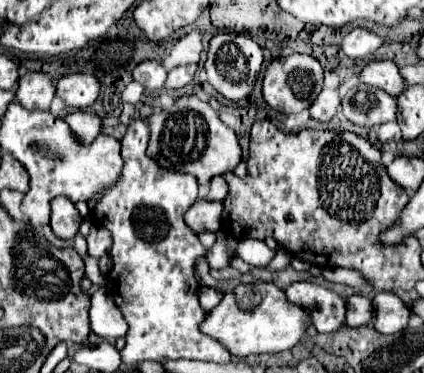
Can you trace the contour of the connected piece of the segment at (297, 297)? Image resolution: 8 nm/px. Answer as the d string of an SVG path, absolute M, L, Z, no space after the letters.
M296 282L286 288L286 298L292 304L312 308L312 324L318 332L334 332L346 322L344 300L334 290L310 282Z

